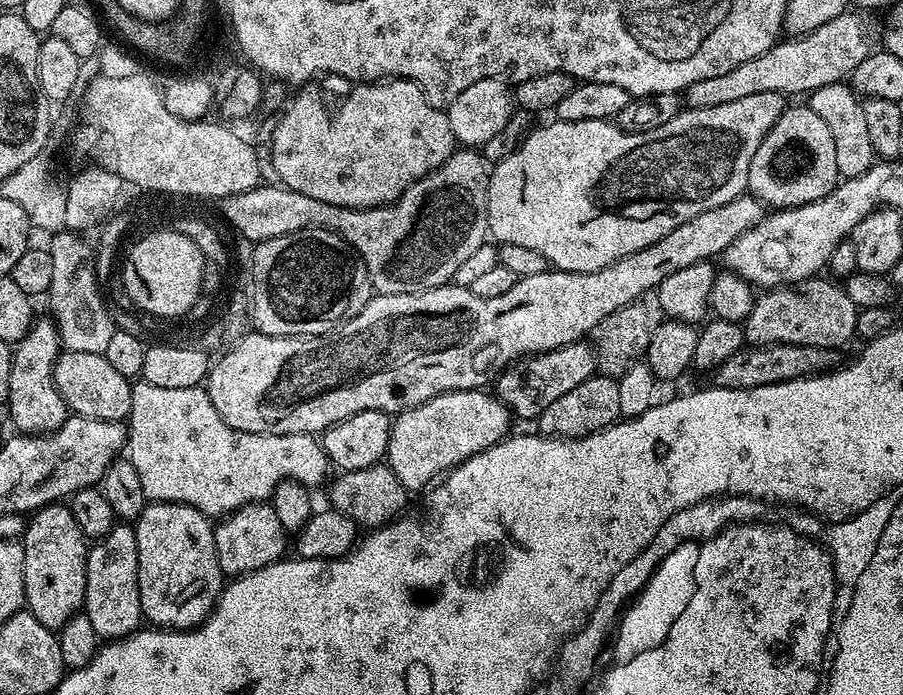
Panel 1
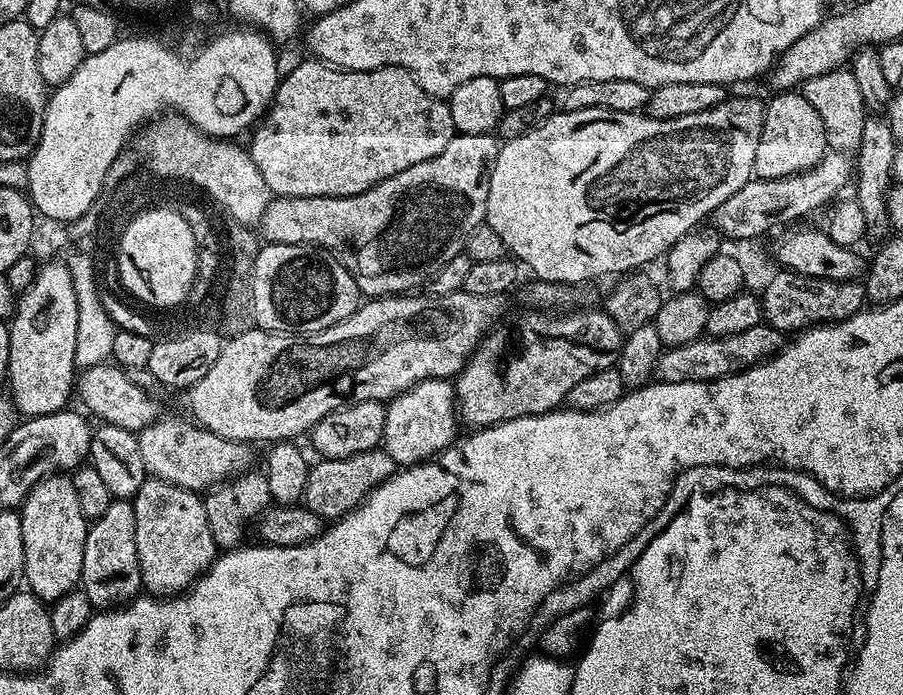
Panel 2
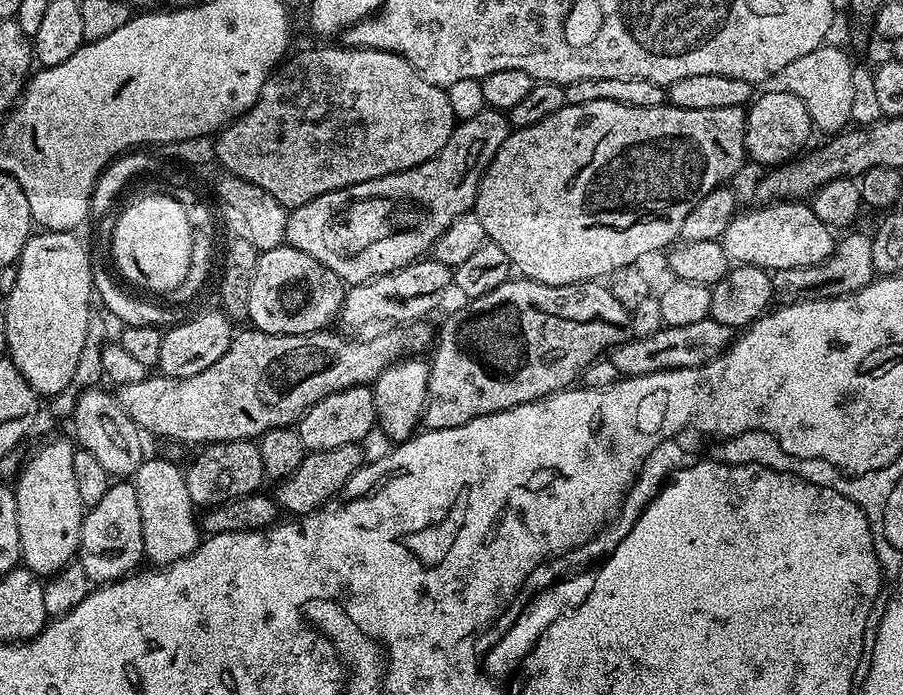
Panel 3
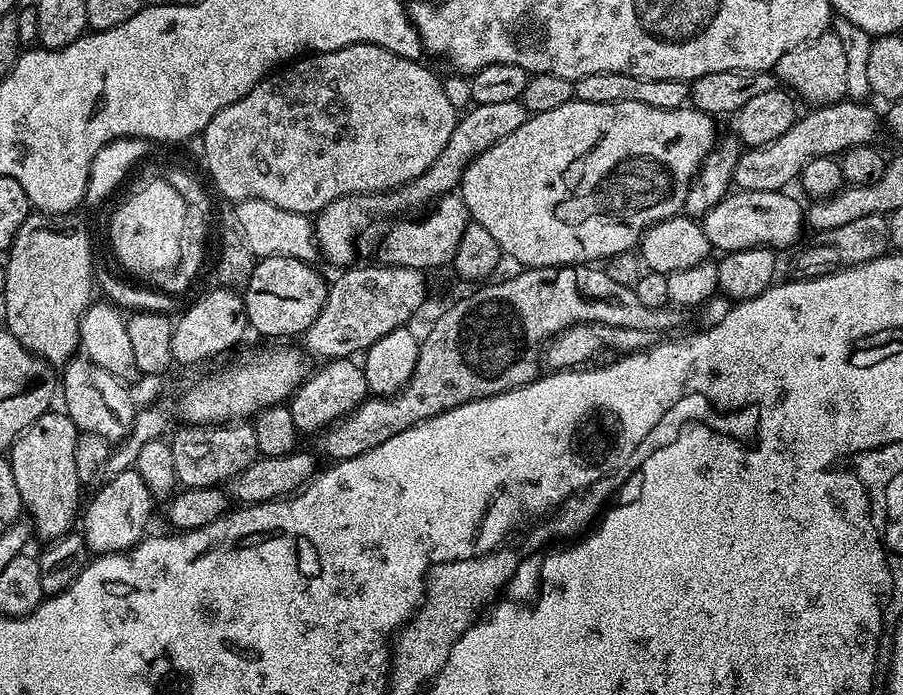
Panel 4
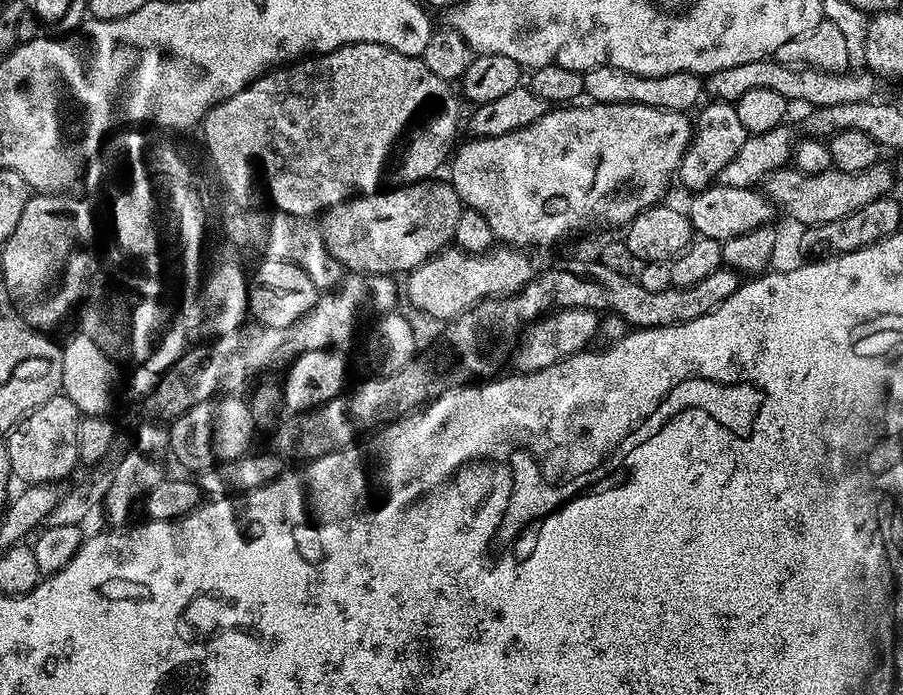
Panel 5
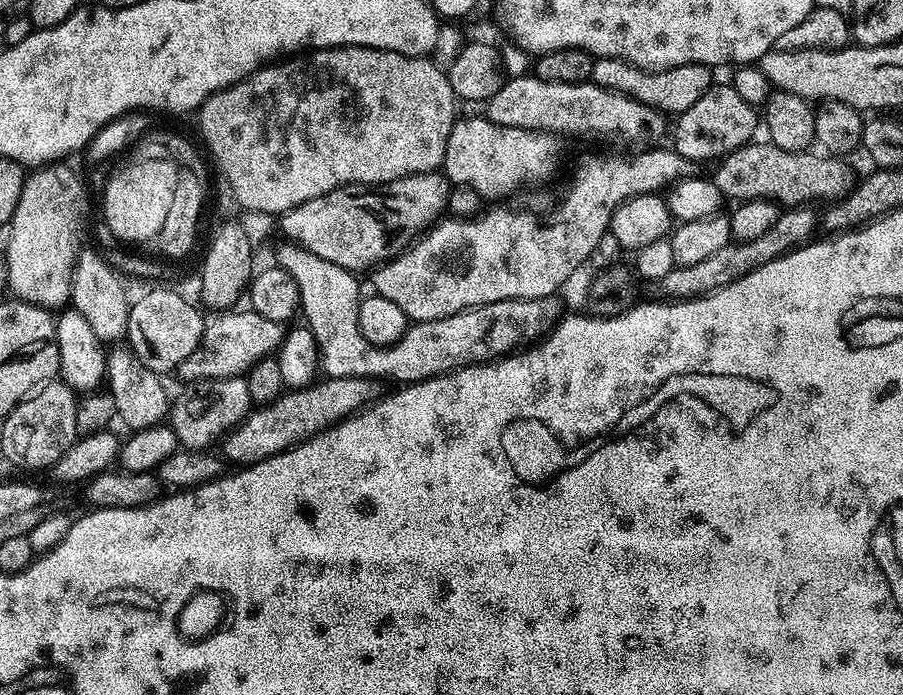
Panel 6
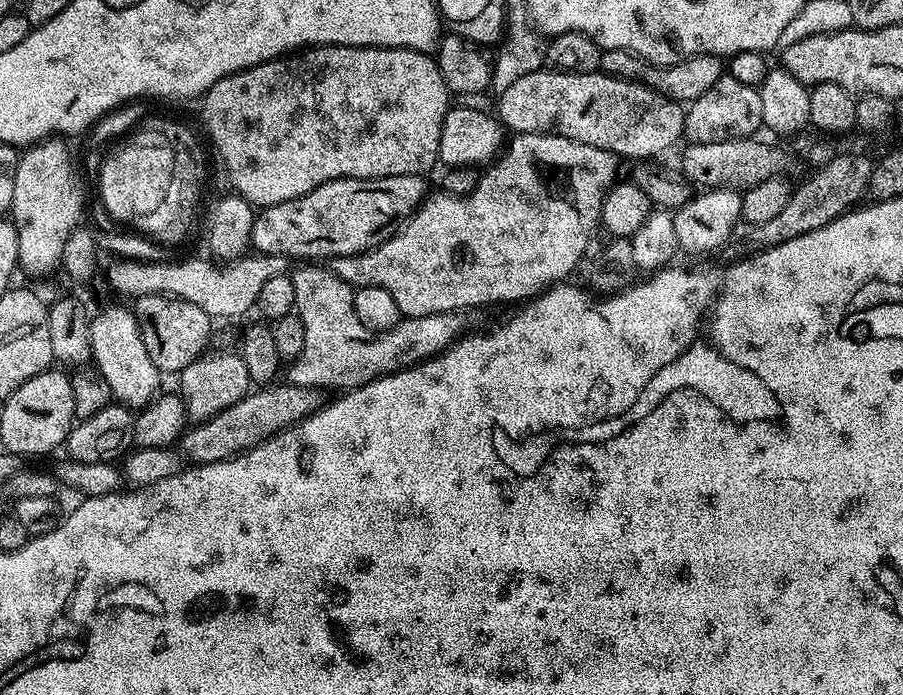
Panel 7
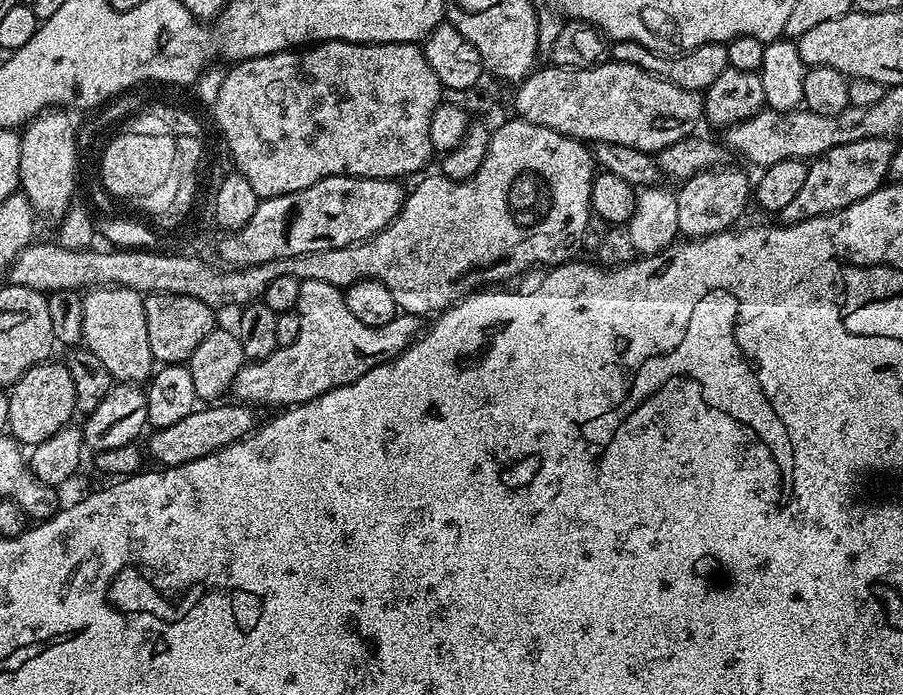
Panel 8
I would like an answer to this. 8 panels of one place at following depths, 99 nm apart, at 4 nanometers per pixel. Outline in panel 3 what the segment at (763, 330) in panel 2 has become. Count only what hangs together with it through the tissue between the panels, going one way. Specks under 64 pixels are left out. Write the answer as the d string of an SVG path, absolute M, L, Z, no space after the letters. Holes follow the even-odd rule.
M709 318L702 322L690 322L690 326L662 326L649 336L638 336L615 344L610 350L610 358L614 366L618 366L621 377L645 376L679 368L697 368L727 352L733 339L734 329L722 326L722 322Z

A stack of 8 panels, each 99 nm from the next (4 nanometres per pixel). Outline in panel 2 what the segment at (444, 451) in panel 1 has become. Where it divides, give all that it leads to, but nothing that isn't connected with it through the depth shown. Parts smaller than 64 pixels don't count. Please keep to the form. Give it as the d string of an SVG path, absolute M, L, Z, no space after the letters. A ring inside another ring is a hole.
M451 379L423 380L410 390L398 394L386 404L386 426L382 446L397 466L423 464L456 443L458 433L456 389Z

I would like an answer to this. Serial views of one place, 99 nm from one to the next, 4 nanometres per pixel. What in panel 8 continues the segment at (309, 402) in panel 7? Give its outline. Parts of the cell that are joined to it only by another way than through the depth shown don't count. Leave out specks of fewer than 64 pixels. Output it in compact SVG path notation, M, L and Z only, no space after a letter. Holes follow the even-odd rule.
M216 402L211 406L197 407L195 412L186 414L182 422L174 422L174 426L157 428L151 434L146 446L147 455L153 456L156 460L161 460L164 468L182 466L186 462L194 462L198 458L206 458L234 442L238 442L249 432L257 427L258 419L251 407L239 402L224 404Z

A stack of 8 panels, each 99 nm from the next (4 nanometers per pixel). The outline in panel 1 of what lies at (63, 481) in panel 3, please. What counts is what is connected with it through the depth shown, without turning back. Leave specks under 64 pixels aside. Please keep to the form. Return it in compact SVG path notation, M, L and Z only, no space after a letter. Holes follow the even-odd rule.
M53 502L31 513L22 533L22 543L26 570L24 602L27 611L32 612L34 618L42 622L42 626L59 630L84 607L89 541L82 534L78 522L74 522L71 507Z

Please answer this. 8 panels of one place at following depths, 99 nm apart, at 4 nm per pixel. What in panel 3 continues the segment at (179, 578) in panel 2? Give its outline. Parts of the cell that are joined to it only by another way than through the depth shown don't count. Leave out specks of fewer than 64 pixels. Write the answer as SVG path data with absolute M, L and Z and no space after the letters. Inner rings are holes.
M162 457L145 458L138 466L131 484L138 494L138 511L142 514L142 542L144 555L153 565L163 566L192 553L202 539L198 523L198 508L186 490L185 469ZM197 512L197 514L196 514Z

